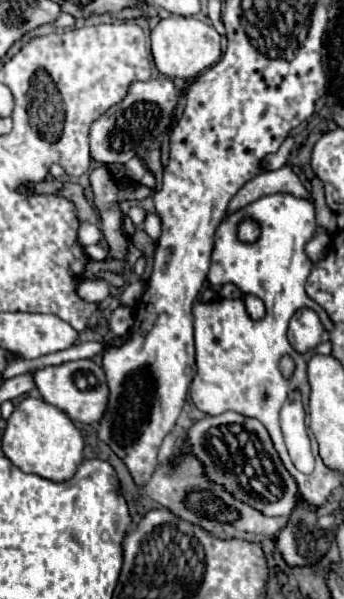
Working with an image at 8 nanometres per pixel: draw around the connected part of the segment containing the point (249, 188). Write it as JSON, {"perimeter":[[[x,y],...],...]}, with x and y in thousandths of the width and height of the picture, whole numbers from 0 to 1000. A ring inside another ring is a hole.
{"perimeter":[[[828,274],[811,284],[788,284],[788,287],[759,287],[747,297],[724,301],[666,337],[666,354],[695,351],[701,344],[718,344],[730,337],[741,337],[759,327],[776,324],[805,324],[805,321],[840,321],[852,327],[881,327],[898,331],[898,321],[881,314],[869,294],[852,287],[846,274]]]}

